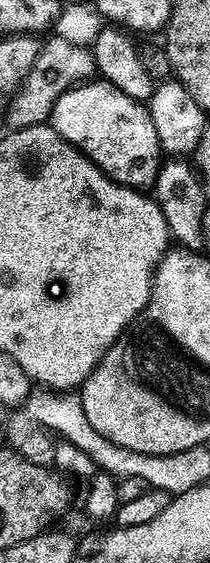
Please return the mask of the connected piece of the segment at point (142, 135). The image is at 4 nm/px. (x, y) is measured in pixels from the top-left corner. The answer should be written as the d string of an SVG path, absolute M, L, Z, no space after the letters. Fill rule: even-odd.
M92 78L76 84L57 100L49 123L59 131L61 138L69 141L119 184L140 190L154 185L161 163L161 149L146 103L129 98L129 94L117 90L117 86L105 79Z

